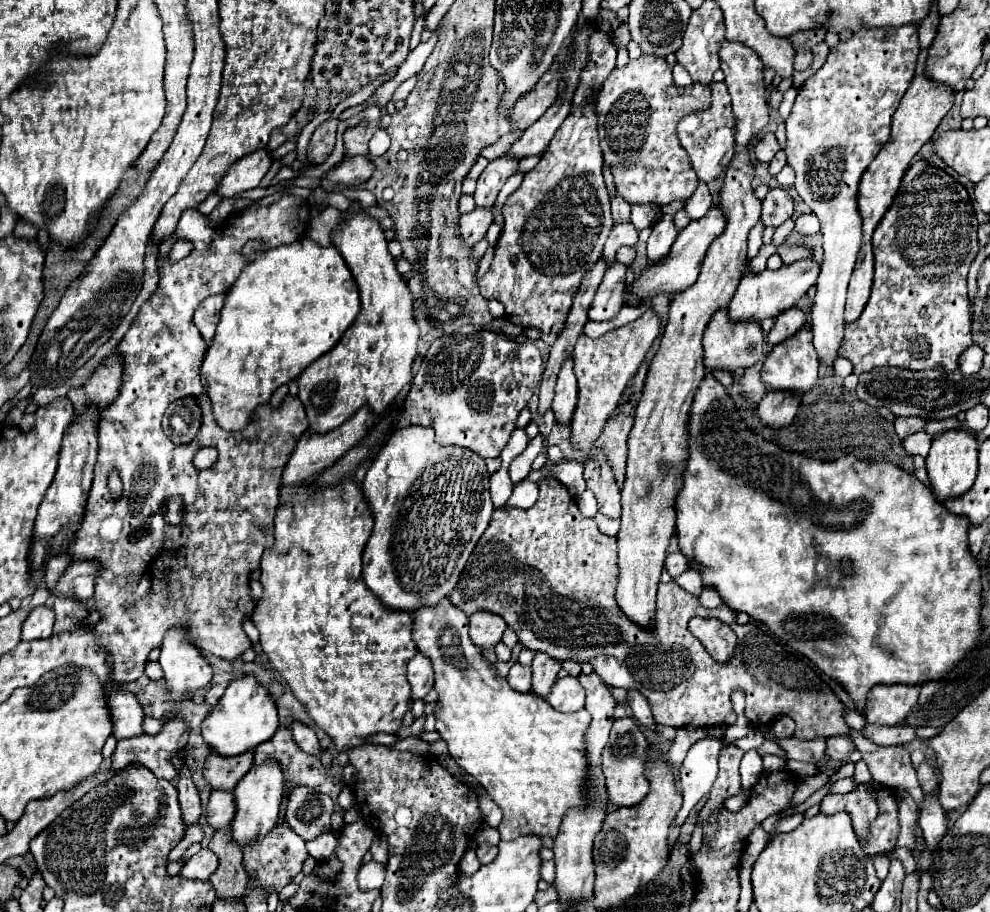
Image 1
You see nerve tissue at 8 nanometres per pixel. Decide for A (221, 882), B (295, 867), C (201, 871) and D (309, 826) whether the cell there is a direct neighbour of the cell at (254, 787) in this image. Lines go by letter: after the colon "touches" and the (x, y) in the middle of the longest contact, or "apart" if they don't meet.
A: touches (233, 837)
B: touches (262, 836)
C: apart
D: touches (281, 806)

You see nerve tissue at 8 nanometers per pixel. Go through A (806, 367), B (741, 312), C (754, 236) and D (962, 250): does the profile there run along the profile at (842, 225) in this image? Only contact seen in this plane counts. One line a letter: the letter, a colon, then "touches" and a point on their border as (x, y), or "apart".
A: touches (813, 343)
B: touches (818, 274)
C: apart
D: touches (841, 339)

